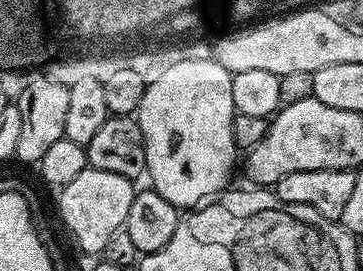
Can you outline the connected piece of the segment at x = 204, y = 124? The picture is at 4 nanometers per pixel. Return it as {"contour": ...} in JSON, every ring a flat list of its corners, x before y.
{"contour":[[185,60,183,63,172,63,164,73,153,79,147,85,136,111,146,145,146,174,152,189,179,208,197,207,223,193,231,185,234,161,240,158,240,151,232,140,235,113,232,75,216,62]]}

